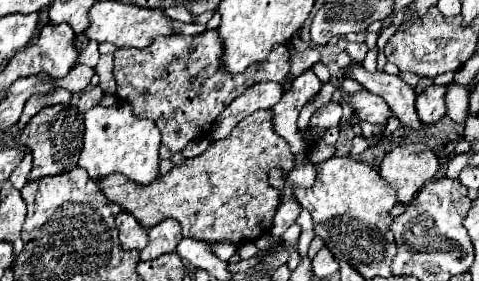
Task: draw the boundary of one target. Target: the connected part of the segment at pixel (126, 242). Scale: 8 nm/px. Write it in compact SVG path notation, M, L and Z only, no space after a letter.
M121 211L115 219L115 227L119 231L119 243L125 251L141 251L147 245L147 229L143 229L131 213Z

